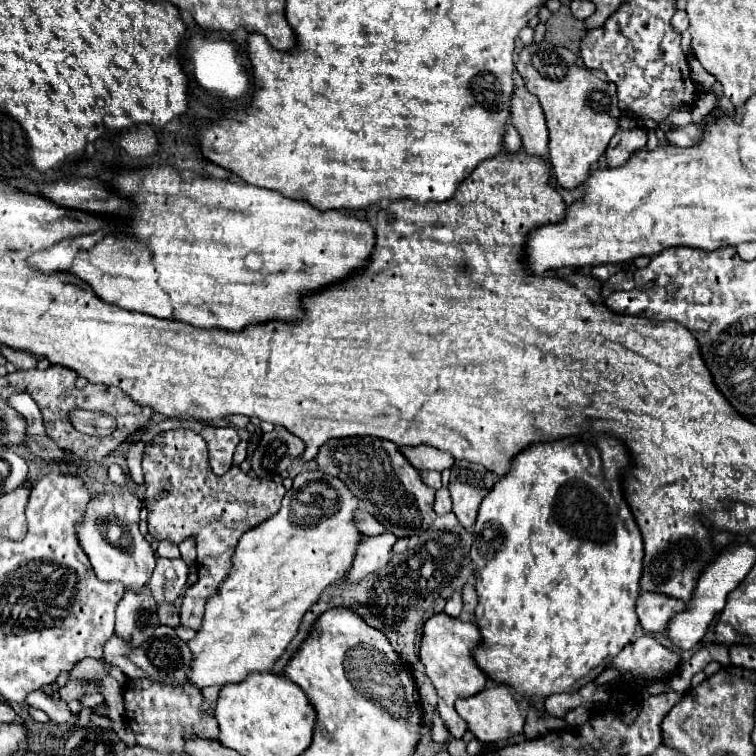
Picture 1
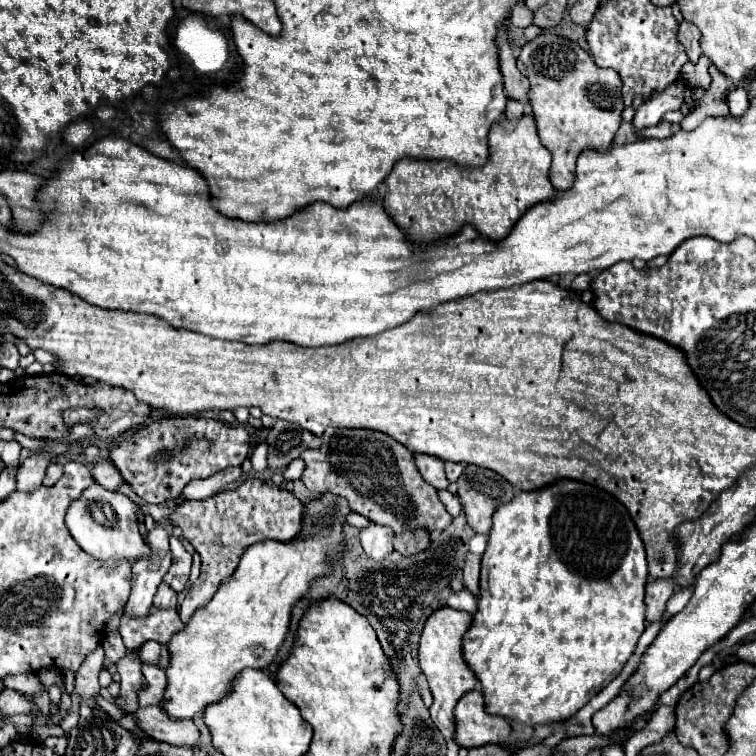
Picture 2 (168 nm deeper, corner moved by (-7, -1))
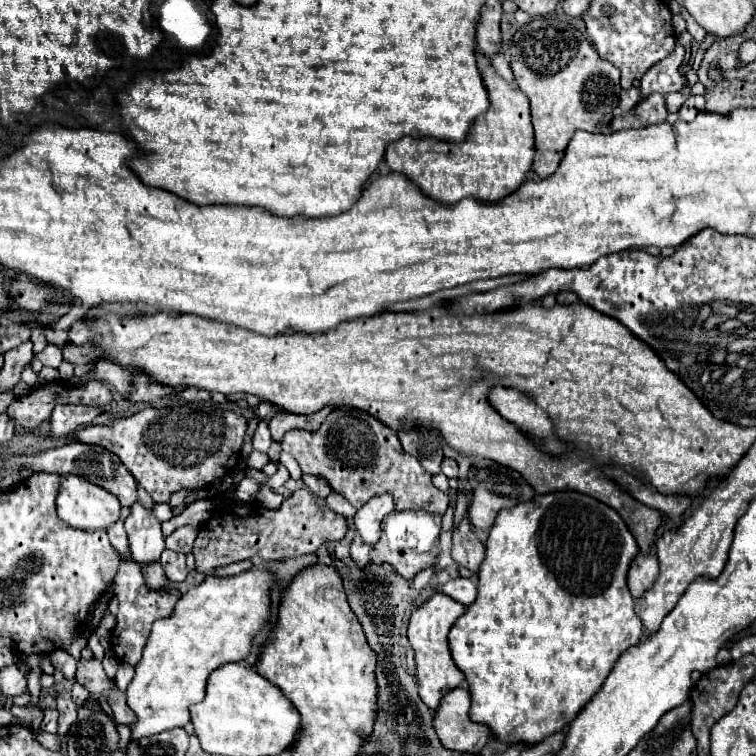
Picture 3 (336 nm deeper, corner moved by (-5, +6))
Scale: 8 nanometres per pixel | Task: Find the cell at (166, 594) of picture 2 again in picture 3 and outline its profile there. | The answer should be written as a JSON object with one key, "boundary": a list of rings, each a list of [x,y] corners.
{"boundary":[[[152,563],[152,565],[146,565],[144,569],[144,579],[146,579],[146,585],[152,589],[152,591],[158,591],[166,585],[166,575],[164,575],[164,569],[160,563]]]}

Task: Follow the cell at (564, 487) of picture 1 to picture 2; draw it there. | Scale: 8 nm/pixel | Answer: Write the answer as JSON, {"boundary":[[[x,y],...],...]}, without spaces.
{"boundary":[[[558,480],[552,486],[546,486],[544,490],[534,490],[534,492],[518,492],[516,498],[508,506],[500,506],[494,514],[494,524],[488,534],[488,546],[481,559],[480,588],[478,596],[478,612],[474,614],[472,626],[466,630],[462,638],[462,652],[464,652],[464,662],[468,668],[476,674],[482,694],[484,694],[484,704],[488,714],[504,716],[514,722],[522,724],[552,724],[560,720],[572,718],[590,698],[594,698],[604,686],[608,686],[626,666],[628,658],[634,654],[634,648],[638,644],[638,638],[644,632],[644,584],[648,578],[648,564],[646,564],[646,552],[644,544],[640,540],[640,534],[628,516],[628,510],[606,494],[600,488],[594,488],[584,482],[574,482],[574,480]]]}

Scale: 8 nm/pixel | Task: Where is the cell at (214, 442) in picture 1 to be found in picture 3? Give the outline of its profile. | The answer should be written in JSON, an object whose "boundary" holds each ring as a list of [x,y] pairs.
{"boundary":[[[176,403],[168,405],[162,409],[144,409],[132,417],[108,423],[108,425],[90,425],[82,429],[76,437],[82,443],[92,443],[100,445],[126,463],[128,471],[134,475],[134,479],[150,493],[150,497],[156,503],[166,503],[168,497],[178,491],[180,487],[190,487],[190,489],[200,489],[210,485],[216,477],[226,475],[230,467],[236,465],[240,457],[240,449],[244,443],[246,435],[246,417],[238,411],[228,411],[220,407],[200,407],[192,403]]]}

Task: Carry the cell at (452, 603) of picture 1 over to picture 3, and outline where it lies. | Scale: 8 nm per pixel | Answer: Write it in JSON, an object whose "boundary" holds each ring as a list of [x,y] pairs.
{"boundary":[[[458,577],[458,579],[452,579],[452,581],[448,581],[444,587],[442,587],[442,591],[448,595],[448,597],[452,597],[454,601],[458,601],[458,603],[462,603],[462,605],[472,605],[474,603],[474,599],[476,599],[476,583],[472,581],[472,579],[462,579],[462,577]]]}

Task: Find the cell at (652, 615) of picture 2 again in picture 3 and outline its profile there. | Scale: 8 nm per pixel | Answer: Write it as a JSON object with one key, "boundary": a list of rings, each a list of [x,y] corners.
{"boundary":[[[654,549],[646,555],[642,555],[642,553],[636,555],[636,559],[632,561],[630,571],[628,571],[628,589],[630,589],[632,597],[640,599],[654,585],[658,573],[660,573],[660,567],[658,567],[658,557],[656,557]]]}

